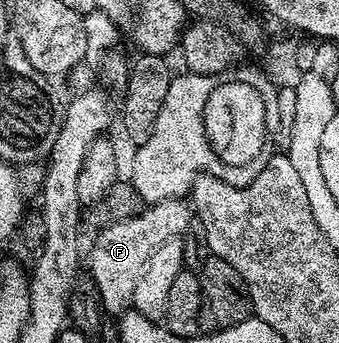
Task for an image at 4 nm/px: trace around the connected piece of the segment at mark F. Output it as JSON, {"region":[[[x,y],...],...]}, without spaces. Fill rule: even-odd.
{"region":[[[183,198],[161,200],[148,205],[146,209],[144,214],[139,212],[123,222],[102,227],[91,246],[91,255],[88,258],[86,255],[85,266],[91,269],[99,305],[108,315],[122,315],[132,305],[131,289],[135,286],[137,272],[141,272],[145,260],[149,260],[149,256],[153,256],[170,238],[178,239],[193,217],[192,207]]]}

